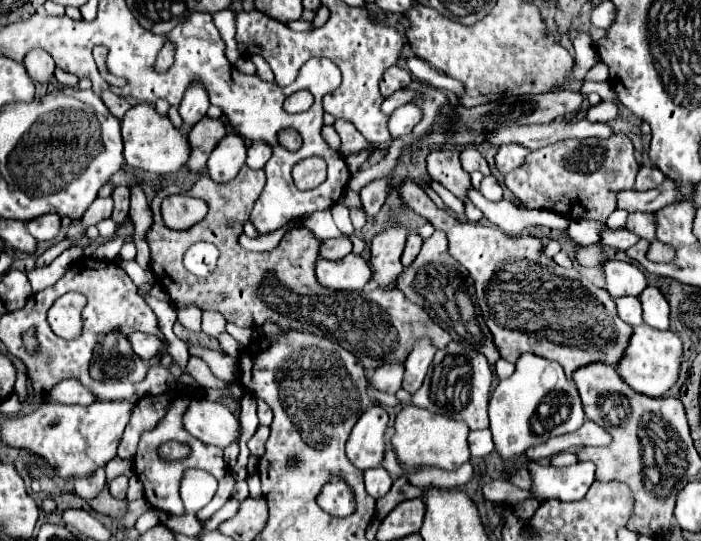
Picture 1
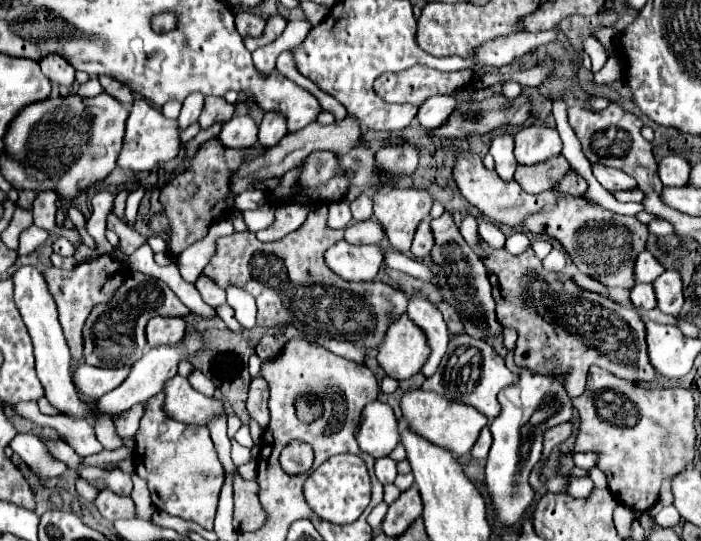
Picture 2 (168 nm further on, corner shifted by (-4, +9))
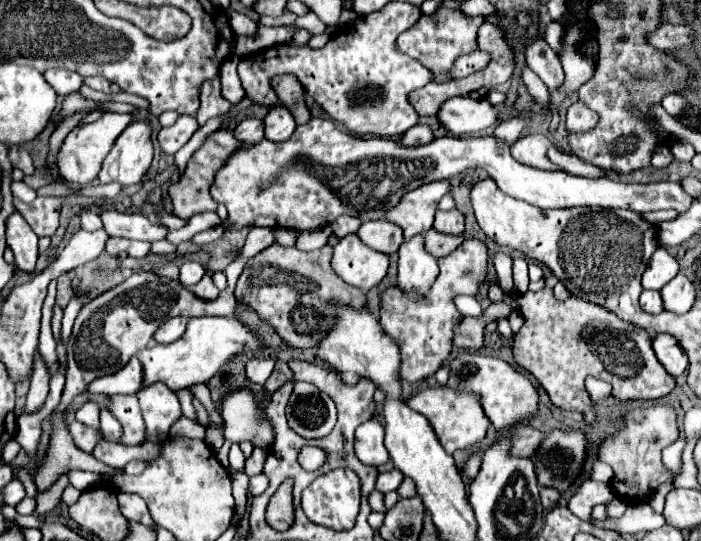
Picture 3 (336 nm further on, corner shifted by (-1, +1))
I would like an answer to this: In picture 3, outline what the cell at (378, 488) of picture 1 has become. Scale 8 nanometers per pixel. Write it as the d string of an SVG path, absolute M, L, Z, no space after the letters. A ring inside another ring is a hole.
M396 468L390 470L390 472L382 472L382 474L378 474L376 490L380 490L382 494L398 490L398 486L402 484L402 480L404 480L404 474L400 470L396 470Z

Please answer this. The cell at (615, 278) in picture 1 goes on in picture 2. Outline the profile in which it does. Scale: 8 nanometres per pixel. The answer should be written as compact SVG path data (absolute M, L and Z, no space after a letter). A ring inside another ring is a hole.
M641 252L635 260L635 280L637 282L655 282L659 274L663 274L663 266L649 252Z

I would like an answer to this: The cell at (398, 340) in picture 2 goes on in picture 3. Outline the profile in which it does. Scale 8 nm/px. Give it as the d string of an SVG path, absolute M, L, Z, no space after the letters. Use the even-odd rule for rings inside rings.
M466 240L452 254L438 260L440 274L428 290L426 298L412 300L400 286L386 288L380 308L380 324L384 330L400 344L402 366L400 374L406 382L418 382L432 376L450 356L454 346L454 326L460 322L462 314L458 312L454 298L458 294L476 296L480 284L488 276L488 246L482 240Z

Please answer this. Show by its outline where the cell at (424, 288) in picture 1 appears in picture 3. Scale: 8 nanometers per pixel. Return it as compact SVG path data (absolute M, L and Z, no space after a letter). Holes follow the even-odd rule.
M436 210L434 228L442 234L462 234L464 232L464 214L460 210Z

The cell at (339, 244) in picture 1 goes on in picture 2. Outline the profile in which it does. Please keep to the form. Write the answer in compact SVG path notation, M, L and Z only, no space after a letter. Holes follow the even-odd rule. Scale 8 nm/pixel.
M375 220L355 222L345 228L345 240L349 244L379 244L383 236L383 228Z

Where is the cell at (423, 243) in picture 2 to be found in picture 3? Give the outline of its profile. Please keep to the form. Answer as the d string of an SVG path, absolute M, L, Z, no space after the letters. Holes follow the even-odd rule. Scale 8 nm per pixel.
M430 228L426 234L424 234L424 244L426 244L426 250L430 254L434 254L436 258L442 258L442 256L448 256L452 250L456 250L460 244L464 242L464 236L448 236L448 234L442 234L442 232L436 232L434 228Z

